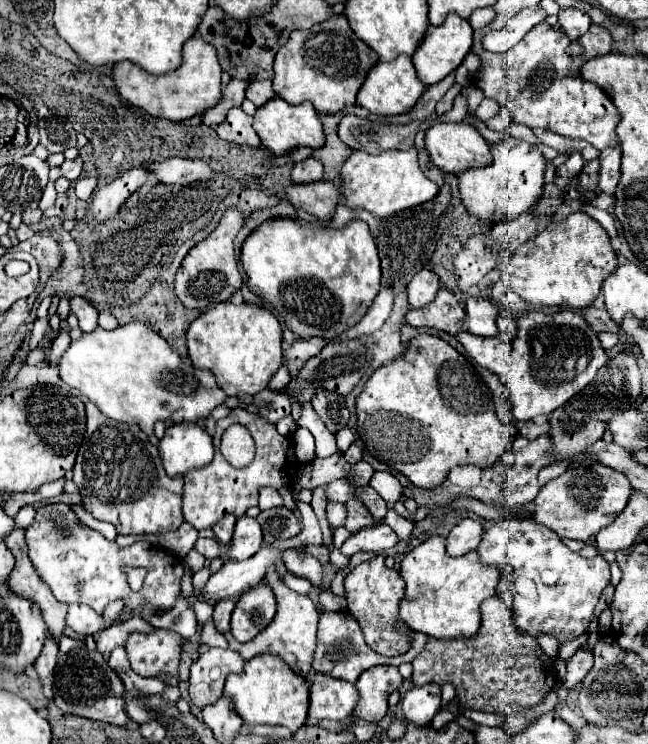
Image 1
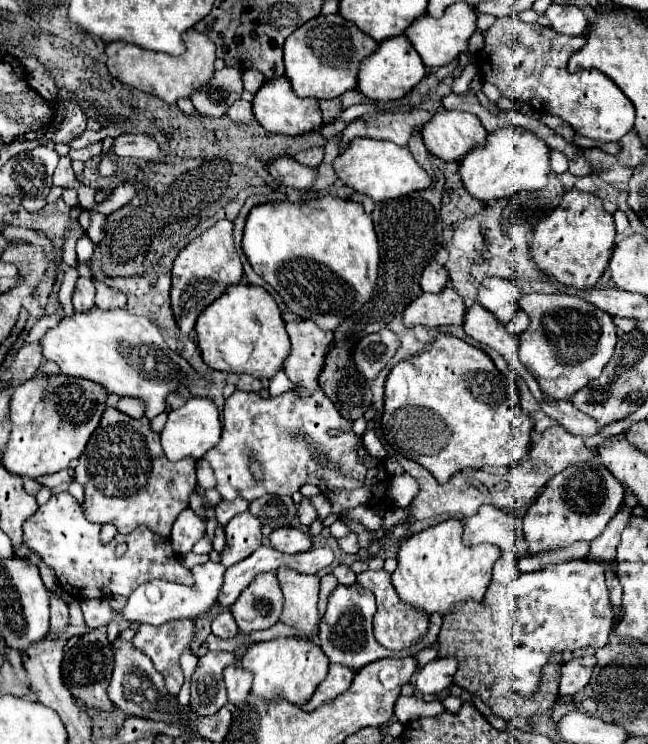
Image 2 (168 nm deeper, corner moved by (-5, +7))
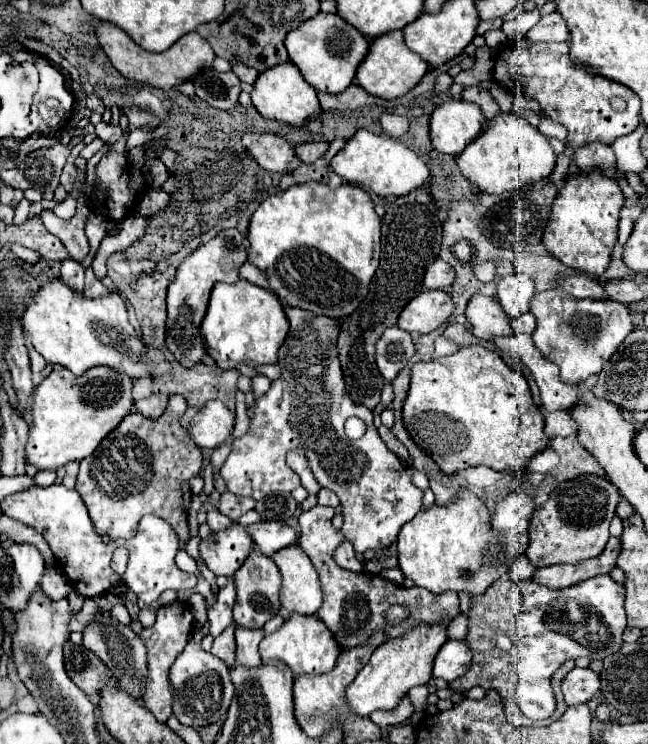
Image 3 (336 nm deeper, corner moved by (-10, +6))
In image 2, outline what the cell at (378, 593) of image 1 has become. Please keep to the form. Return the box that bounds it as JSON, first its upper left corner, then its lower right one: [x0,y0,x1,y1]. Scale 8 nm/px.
[358,570,428,650]

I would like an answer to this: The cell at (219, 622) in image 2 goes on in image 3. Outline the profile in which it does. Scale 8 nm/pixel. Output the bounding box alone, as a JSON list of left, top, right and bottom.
[211,625,235,667]

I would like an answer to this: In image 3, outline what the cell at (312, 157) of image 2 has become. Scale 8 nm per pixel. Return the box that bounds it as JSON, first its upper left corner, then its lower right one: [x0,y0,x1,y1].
[295,141,329,163]

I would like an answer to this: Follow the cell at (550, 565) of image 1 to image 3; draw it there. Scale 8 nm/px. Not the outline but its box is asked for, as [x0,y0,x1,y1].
[515,575,627,719]

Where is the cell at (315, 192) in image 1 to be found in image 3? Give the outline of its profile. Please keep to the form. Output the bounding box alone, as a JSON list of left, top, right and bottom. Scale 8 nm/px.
[241,133,295,173]

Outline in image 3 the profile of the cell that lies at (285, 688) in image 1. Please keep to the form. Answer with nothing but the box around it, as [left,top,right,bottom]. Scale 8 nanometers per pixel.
[259,615,341,675]

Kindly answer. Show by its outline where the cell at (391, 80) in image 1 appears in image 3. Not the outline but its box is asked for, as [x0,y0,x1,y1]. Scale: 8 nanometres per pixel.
[357,31,429,99]

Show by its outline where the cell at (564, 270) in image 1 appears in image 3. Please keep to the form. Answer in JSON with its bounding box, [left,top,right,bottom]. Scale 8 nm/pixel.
[543,171,625,277]

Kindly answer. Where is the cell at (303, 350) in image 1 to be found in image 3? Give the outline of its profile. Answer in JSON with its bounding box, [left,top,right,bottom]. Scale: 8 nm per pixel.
[221,305,423,553]

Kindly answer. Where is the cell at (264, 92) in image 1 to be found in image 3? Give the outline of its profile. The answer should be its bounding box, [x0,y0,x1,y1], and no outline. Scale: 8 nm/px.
[231,63,259,83]

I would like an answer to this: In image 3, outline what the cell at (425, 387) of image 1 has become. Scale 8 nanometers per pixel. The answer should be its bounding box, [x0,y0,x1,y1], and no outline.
[403,345,549,475]

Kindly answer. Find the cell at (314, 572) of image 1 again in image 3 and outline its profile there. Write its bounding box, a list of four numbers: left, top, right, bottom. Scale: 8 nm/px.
[247,521,297,557]

